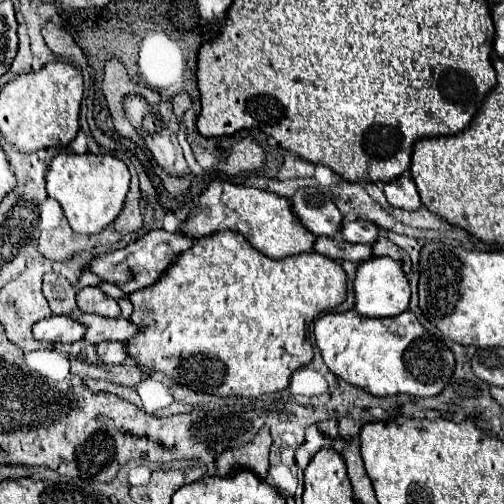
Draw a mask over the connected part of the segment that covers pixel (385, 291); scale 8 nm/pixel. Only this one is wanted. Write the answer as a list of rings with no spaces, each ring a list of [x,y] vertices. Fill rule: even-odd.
[[[373,257],[359,265],[355,275],[355,311],[363,317],[395,317],[409,307],[411,287],[399,263],[391,257]]]

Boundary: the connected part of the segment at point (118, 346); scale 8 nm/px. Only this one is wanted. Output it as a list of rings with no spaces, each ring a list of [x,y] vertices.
[[[117,341],[99,343],[97,345],[97,355],[101,357],[103,363],[109,363],[109,365],[121,365],[129,357],[125,345],[123,343],[117,343]]]

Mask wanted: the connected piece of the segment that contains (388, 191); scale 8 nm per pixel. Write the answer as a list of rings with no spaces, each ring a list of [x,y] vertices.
[[[405,171],[401,177],[397,177],[395,181],[385,183],[383,193],[385,193],[389,205],[393,205],[393,207],[409,209],[409,211],[415,211],[415,209],[421,207],[417,187],[415,187],[415,183],[409,179],[409,173],[407,173],[407,171]]]

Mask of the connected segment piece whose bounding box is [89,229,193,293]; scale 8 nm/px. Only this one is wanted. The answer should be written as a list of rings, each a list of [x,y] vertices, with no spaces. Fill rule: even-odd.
[[[163,229],[161,231],[149,231],[147,235],[139,237],[131,245],[127,245],[125,249],[119,249],[119,251],[101,255],[99,259],[93,259],[89,271],[99,275],[101,279],[105,279],[109,283],[119,285],[125,293],[135,293],[135,291],[143,289],[143,287],[149,287],[155,281],[159,281],[163,277],[163,273],[171,267],[171,263],[175,263],[175,259],[183,251],[191,249],[191,245],[193,245],[193,239],[189,235],[167,233]]]

